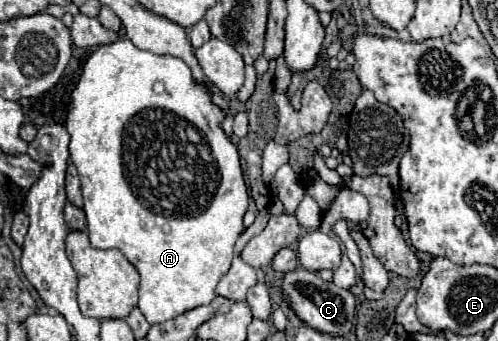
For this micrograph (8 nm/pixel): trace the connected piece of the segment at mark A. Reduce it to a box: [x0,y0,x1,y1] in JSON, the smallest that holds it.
[65,39,249,325]

